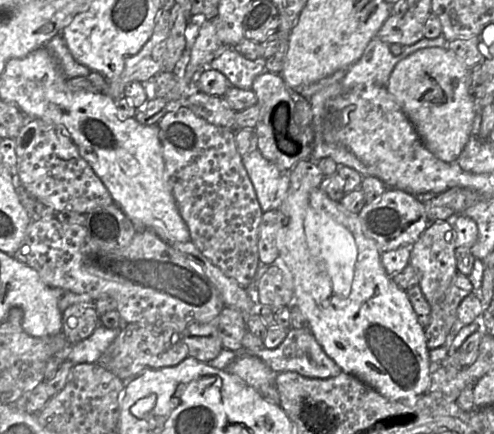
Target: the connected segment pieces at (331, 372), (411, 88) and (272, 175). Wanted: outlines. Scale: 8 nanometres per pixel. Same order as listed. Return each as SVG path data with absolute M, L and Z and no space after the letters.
M290 328L285 340L274 349L268 349L264 344L259 349L243 348L232 351L223 348L219 355L210 361L209 364L217 369L227 369L228 366L241 355L252 355L260 358L275 373L291 371L307 378L327 379L336 377L342 372L341 368L324 352L309 329Z
M447 47L422 48L395 65L387 89L425 147L445 162L456 162L469 139L476 113L475 100L468 87L468 67Z
M255 151L242 156L242 162L254 186L263 212L272 209L283 171Z

